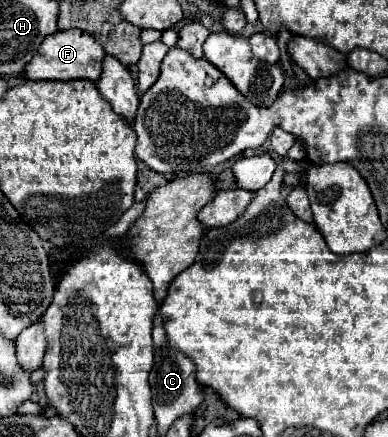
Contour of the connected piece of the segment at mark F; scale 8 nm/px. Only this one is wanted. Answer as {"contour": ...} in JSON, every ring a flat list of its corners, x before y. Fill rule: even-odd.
{"contour":[[78,28,54,32,46,36,46,40,40,44,40,50,32,56,32,60,22,70,22,76,28,80,76,80,76,78,88,78,92,82,98,80,100,68,102,68,104,48,86,32]]}

